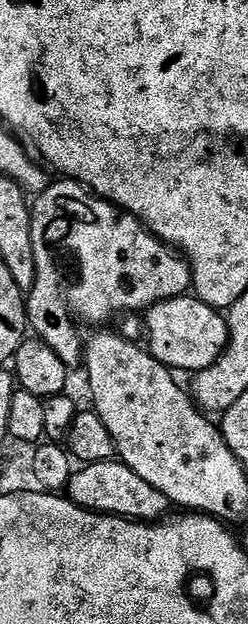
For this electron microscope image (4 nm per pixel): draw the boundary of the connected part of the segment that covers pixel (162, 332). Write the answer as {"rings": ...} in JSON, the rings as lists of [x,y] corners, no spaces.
{"rings":[[[196,296],[165,298],[144,311],[143,319],[144,341],[149,354],[174,372],[196,372],[211,368],[211,364],[215,364],[215,360],[219,360],[219,356],[224,354],[229,343],[226,315]]]}

